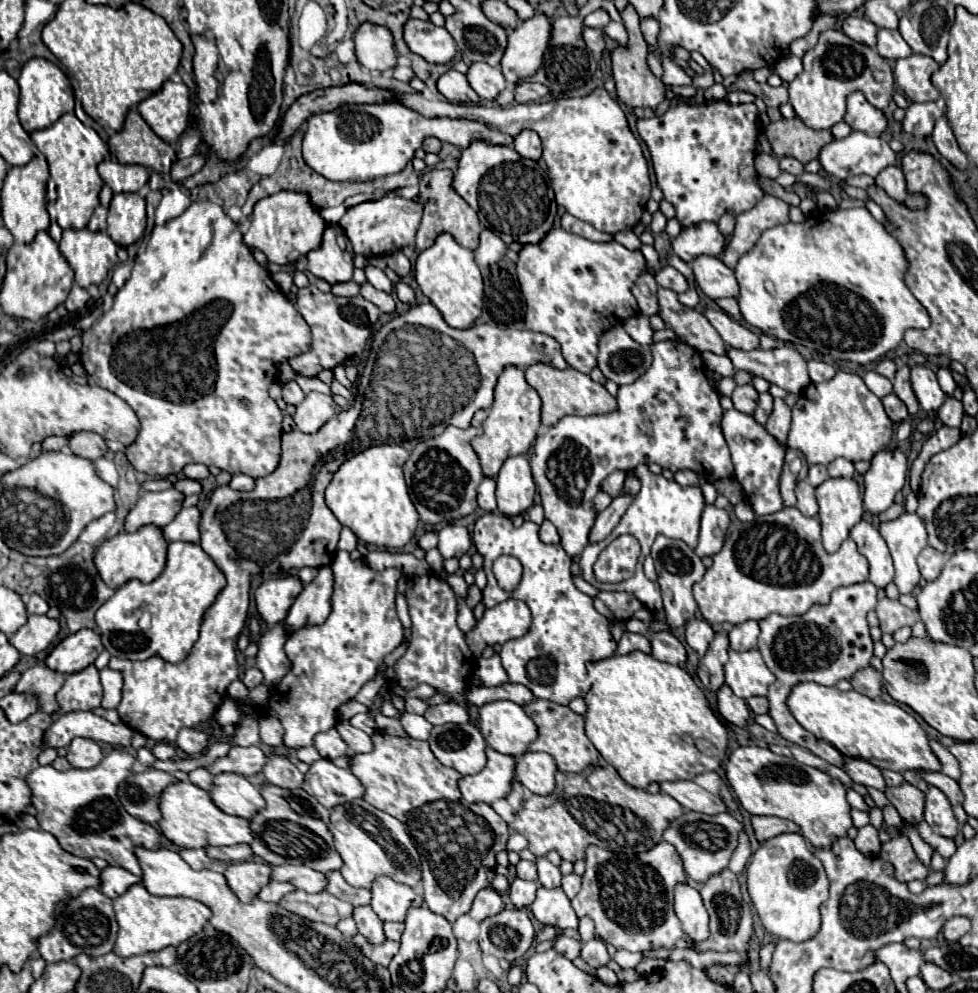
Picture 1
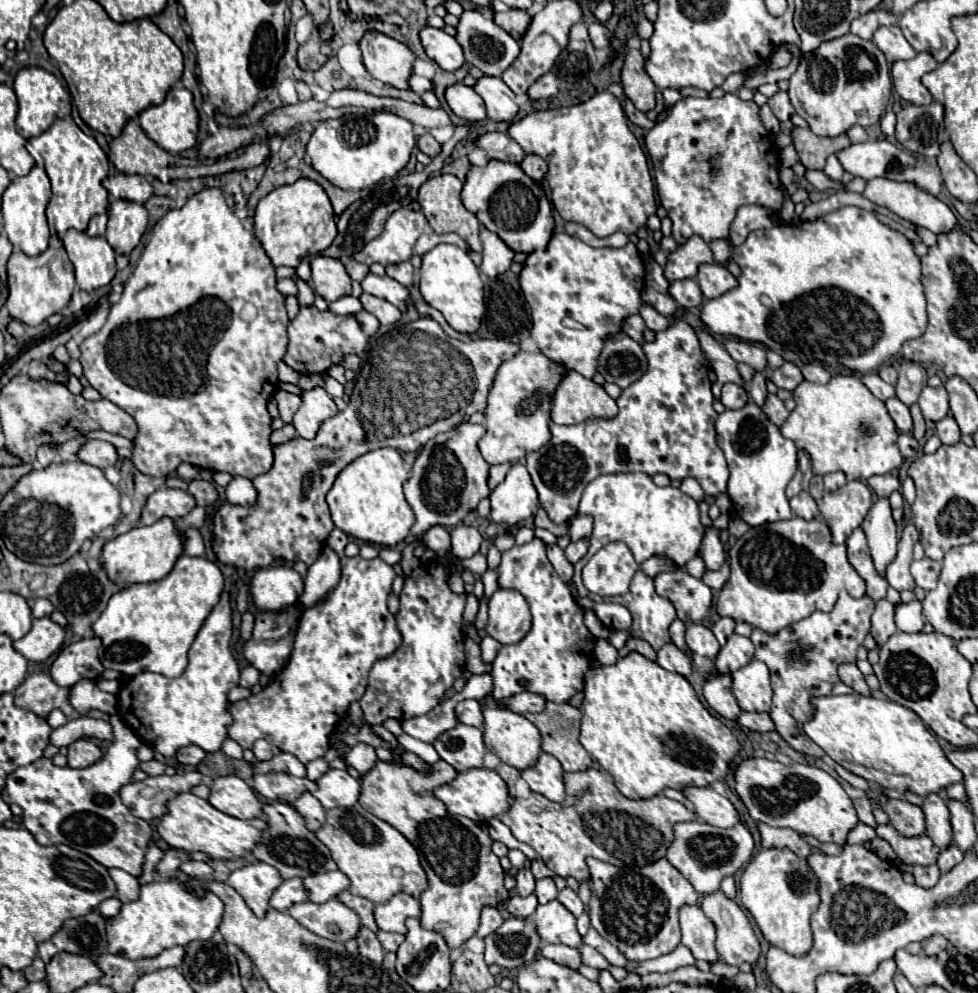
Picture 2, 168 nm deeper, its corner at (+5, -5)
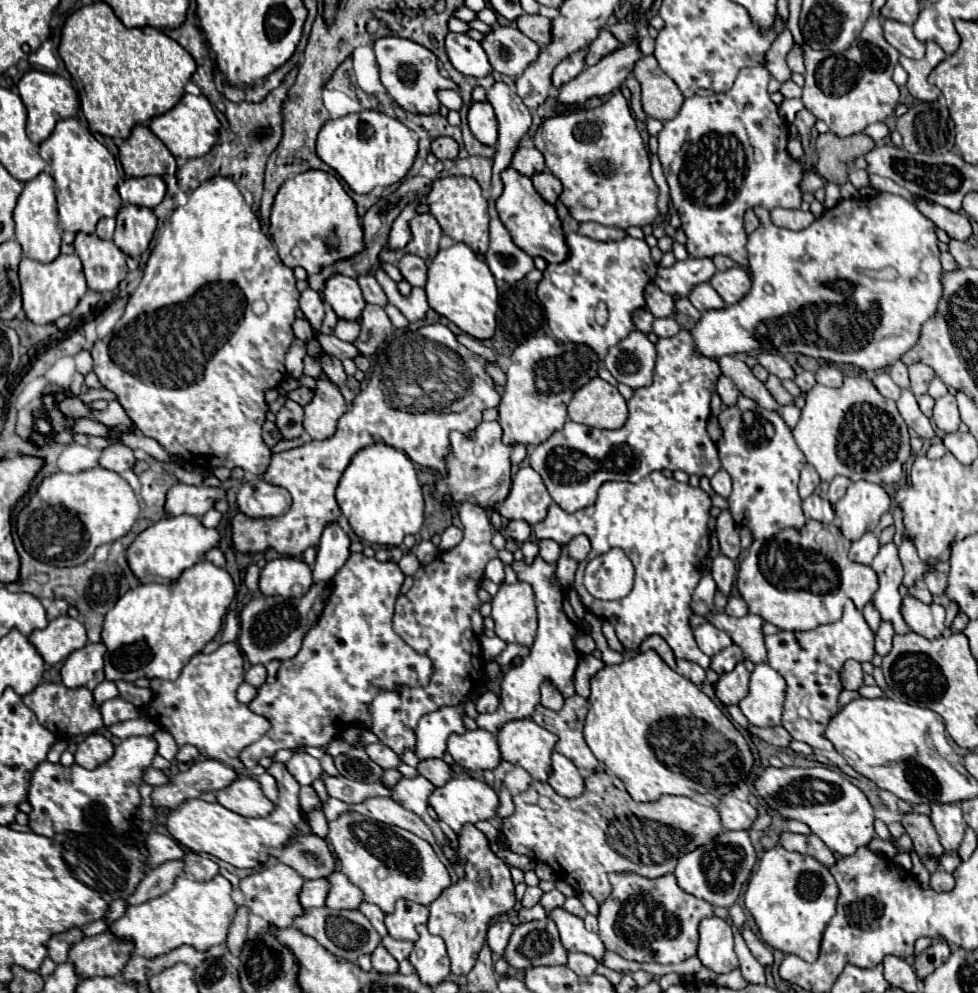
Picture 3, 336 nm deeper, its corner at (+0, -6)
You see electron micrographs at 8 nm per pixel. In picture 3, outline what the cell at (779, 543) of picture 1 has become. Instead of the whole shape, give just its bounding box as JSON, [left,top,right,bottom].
[737,520,877,630]

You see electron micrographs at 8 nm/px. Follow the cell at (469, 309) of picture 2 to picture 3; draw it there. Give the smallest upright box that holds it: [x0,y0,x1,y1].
[427,244,497,340]

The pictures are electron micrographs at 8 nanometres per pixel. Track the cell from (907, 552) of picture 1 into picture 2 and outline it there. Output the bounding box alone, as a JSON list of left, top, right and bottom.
[886,523,918,591]

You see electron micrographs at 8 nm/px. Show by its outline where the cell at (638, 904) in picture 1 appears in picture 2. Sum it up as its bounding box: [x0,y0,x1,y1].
[588,859,698,961]

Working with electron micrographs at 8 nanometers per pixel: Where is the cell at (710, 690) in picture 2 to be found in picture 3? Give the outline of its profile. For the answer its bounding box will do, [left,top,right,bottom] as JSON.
[715,660,753,706]

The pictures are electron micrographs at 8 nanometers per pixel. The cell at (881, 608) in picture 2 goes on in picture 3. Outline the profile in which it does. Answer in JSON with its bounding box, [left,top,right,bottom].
[875,620,895,656]

